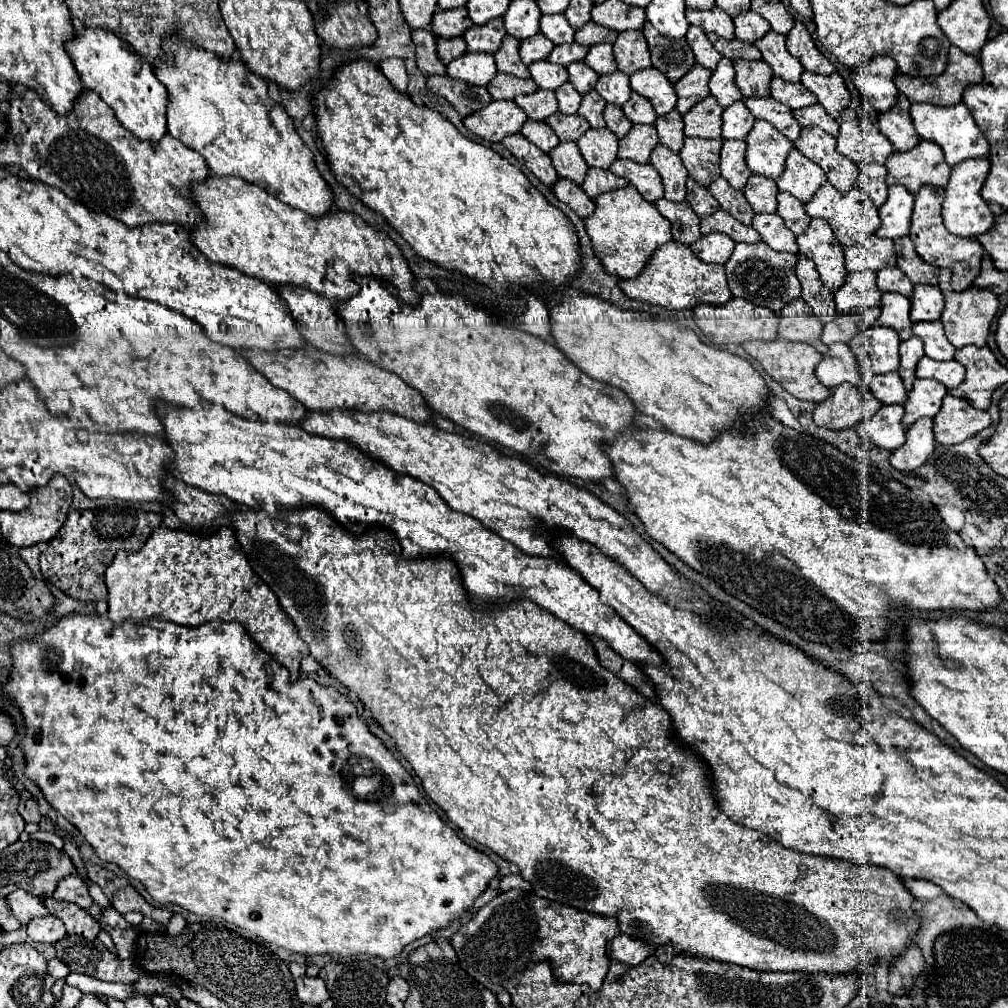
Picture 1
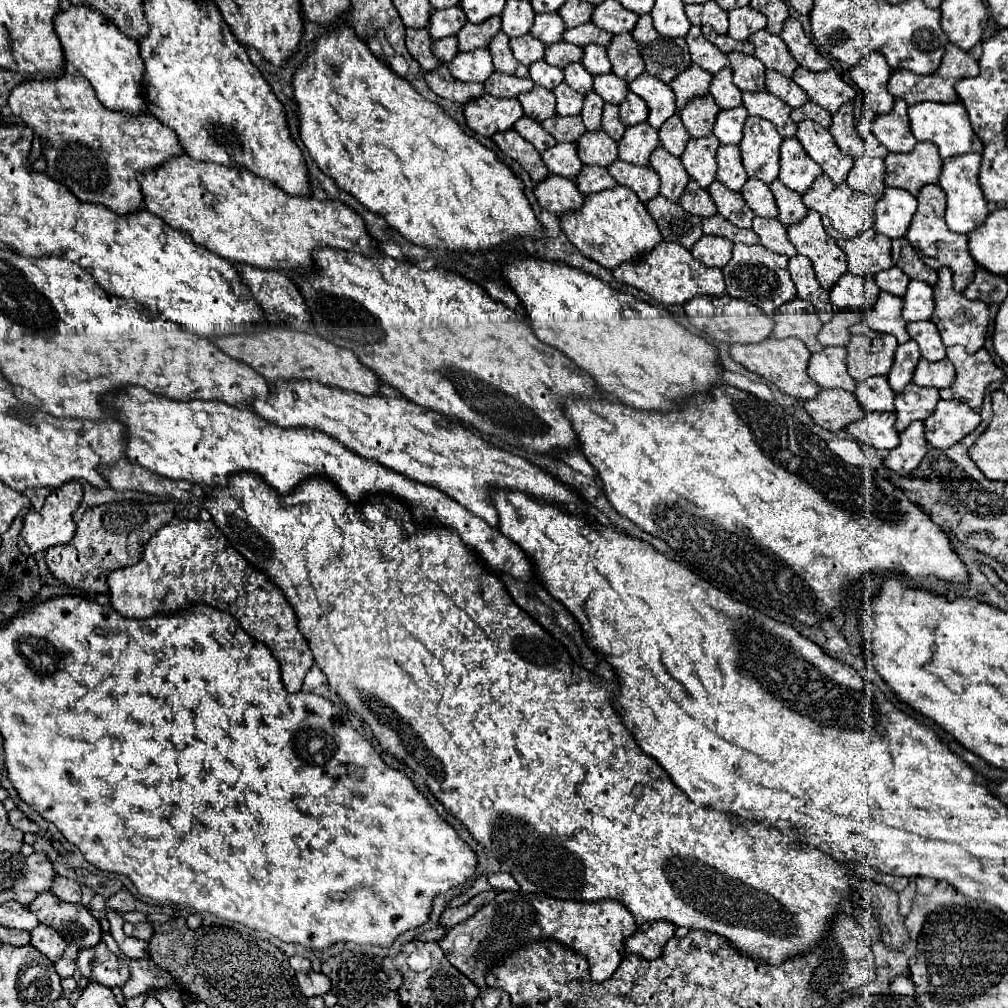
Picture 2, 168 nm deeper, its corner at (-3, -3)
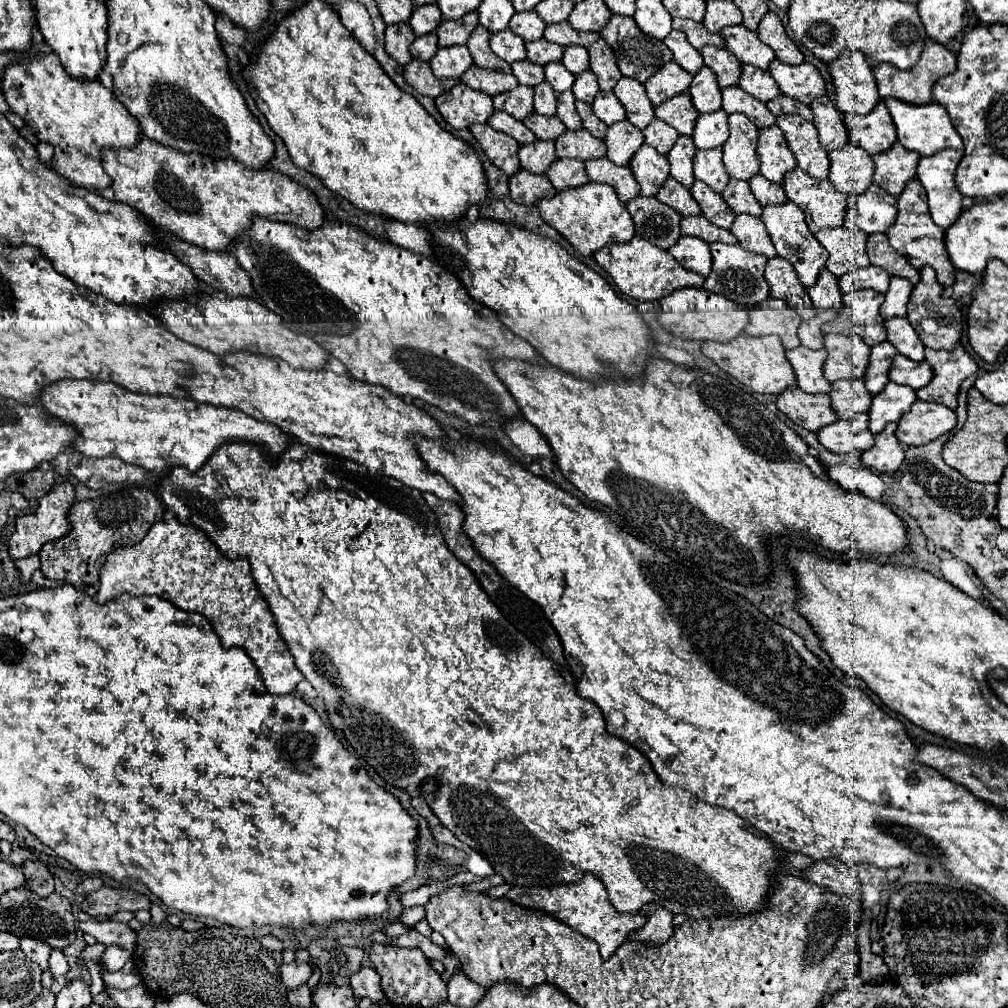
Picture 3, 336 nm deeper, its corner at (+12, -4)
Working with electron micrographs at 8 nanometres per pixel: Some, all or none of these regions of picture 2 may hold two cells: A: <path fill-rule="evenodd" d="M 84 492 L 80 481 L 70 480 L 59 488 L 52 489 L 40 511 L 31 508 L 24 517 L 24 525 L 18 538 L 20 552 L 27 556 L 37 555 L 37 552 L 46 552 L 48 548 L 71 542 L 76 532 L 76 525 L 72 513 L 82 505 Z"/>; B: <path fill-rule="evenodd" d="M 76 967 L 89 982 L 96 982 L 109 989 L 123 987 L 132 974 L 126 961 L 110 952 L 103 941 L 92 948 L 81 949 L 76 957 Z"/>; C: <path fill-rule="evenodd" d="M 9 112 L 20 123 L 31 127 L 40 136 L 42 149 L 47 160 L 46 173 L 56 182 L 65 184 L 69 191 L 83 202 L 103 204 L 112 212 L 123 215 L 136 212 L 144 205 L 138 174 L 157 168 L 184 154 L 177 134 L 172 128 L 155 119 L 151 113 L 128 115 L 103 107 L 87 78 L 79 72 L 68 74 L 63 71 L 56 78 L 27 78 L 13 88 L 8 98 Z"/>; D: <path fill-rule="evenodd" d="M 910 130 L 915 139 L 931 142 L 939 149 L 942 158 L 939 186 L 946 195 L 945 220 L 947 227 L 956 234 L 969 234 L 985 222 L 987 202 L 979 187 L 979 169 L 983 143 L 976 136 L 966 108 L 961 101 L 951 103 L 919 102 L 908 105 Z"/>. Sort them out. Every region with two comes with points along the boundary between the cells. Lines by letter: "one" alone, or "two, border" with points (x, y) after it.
A: one
B: one
C: one
D: two, border (980, 154), (975, 151), (969, 151), (942, 159)

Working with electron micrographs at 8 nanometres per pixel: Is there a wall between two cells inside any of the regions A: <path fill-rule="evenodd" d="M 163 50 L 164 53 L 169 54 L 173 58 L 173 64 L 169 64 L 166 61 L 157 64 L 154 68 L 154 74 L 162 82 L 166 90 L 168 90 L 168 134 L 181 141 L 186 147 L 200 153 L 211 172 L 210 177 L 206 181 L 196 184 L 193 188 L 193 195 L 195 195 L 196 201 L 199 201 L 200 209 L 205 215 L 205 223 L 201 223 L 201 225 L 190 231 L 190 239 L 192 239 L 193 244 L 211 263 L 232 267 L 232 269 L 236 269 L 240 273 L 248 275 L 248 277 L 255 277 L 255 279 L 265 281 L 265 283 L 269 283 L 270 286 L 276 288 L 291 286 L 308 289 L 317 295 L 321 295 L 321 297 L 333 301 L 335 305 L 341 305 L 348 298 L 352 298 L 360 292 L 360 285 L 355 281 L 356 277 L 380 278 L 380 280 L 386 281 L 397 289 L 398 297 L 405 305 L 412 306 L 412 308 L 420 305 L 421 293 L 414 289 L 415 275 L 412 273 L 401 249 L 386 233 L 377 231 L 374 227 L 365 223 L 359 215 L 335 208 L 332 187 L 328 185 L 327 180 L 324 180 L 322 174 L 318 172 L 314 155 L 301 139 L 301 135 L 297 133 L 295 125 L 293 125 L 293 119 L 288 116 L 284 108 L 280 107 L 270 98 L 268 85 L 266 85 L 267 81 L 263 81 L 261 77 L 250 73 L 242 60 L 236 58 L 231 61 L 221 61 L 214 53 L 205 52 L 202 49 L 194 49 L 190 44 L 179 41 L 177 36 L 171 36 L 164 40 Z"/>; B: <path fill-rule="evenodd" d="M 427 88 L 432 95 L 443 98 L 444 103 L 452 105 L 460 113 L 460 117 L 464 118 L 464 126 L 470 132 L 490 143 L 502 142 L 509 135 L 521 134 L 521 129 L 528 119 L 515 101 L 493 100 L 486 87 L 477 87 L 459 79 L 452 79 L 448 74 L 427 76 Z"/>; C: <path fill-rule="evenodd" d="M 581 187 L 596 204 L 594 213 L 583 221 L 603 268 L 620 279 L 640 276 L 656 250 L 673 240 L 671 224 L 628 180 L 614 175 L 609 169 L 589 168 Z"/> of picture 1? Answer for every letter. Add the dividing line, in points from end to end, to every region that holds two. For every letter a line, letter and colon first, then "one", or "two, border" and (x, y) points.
A: two, border (211, 174), (240, 176), (311, 216), (321, 217), (334, 208)
B: two, border (493, 100), (478, 110), (464, 118)
C: two, border (628, 184), (621, 188), (603, 192), (594, 200)

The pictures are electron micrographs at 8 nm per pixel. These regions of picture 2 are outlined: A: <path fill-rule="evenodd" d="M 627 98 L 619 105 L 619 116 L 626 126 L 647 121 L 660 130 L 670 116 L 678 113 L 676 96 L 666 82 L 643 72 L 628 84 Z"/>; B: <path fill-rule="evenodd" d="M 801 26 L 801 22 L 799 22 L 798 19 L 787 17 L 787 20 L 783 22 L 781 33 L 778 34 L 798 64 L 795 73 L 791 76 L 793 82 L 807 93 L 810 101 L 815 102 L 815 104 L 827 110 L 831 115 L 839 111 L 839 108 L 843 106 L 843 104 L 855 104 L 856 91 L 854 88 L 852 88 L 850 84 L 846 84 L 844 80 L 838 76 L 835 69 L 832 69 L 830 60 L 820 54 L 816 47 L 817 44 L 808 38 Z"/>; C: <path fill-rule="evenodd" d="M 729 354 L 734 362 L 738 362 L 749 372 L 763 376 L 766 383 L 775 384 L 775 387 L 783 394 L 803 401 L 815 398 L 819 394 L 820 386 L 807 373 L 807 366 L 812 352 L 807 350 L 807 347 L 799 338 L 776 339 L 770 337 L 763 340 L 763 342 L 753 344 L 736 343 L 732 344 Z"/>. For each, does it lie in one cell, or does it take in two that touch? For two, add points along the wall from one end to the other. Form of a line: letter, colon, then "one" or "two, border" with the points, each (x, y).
A: two, border (630, 92), (632, 91), (645, 102), (647, 120)
B: two, border (798, 66), (805, 65), (815, 72), (831, 69)
C: one

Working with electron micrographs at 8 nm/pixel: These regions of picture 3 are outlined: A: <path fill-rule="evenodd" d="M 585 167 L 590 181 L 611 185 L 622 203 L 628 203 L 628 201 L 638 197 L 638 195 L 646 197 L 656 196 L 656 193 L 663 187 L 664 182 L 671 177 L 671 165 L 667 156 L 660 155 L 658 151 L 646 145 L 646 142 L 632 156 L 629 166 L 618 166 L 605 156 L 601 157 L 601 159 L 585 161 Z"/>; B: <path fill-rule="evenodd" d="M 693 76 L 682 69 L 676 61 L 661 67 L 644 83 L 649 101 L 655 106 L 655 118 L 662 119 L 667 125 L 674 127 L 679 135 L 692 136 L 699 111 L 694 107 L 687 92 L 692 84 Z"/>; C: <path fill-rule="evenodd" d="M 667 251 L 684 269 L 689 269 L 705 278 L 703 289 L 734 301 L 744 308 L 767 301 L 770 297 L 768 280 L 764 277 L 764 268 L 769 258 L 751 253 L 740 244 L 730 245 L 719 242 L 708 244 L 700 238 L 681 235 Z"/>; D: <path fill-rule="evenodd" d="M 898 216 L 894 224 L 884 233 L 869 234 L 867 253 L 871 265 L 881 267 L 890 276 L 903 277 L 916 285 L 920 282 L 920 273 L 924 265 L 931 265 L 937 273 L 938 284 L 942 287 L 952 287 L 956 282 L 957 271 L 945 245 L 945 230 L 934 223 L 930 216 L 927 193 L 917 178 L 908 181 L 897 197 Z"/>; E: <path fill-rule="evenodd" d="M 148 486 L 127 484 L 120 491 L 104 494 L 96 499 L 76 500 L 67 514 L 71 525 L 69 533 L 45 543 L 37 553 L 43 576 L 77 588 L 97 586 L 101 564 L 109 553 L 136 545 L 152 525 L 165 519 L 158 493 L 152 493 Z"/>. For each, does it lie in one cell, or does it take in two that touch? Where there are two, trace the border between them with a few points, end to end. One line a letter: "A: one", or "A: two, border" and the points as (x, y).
A: two, border (629, 165), (640, 187), (640, 194)
B: two, border (686, 92), (667, 98), (655, 106)
C: two, border (710, 244), (710, 272), (705, 278)
D: two, border (886, 232), (887, 241), (918, 270)
E: one

